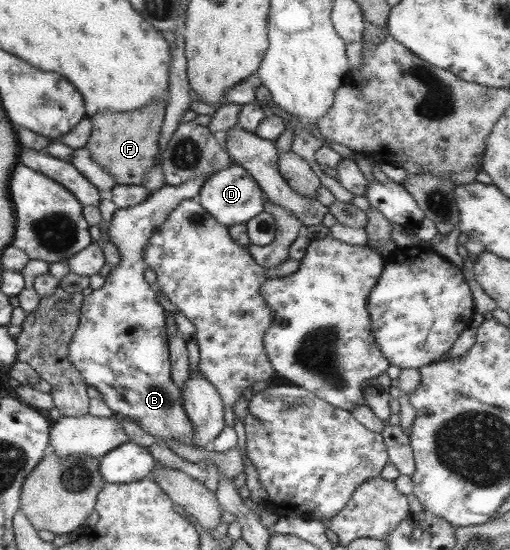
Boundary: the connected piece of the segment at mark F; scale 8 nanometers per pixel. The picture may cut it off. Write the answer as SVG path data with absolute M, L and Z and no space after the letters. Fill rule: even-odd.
M159 100L139 110L129 110L129 112L97 110L89 117L91 133L84 148L89 152L91 160L103 168L103 172L113 176L115 185L143 184L145 174L151 170L159 150L157 140L159 140L159 128L163 122L165 107L166 104Z

